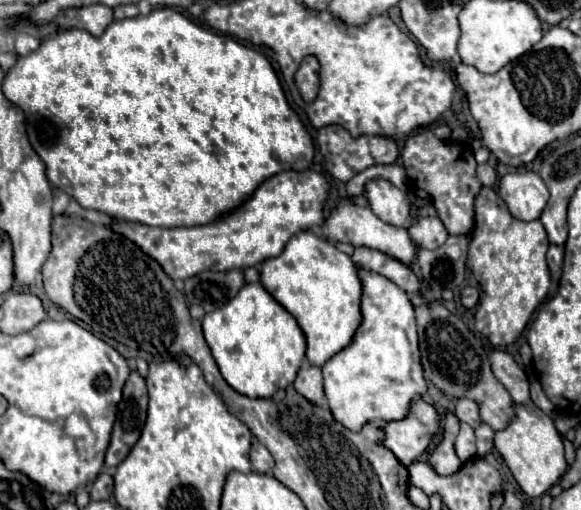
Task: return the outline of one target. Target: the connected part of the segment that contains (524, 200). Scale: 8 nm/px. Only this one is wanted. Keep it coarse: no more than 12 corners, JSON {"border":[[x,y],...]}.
{"border":[[520,168],[498,180],[498,196],[518,220],[536,220],[548,188]]}

